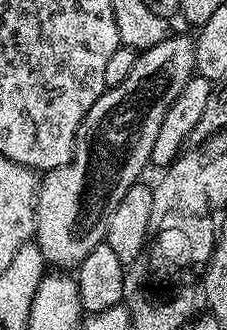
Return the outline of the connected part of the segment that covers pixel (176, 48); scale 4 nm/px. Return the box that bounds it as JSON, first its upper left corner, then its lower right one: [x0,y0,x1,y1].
[33,34,195,270]

